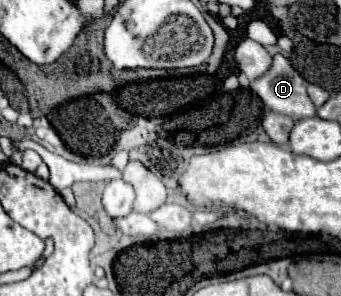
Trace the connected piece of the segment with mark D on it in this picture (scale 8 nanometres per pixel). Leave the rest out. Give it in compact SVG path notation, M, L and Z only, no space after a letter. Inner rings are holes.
M280 52L272 56L266 74L256 78L250 88L260 96L264 106L294 118L308 118L316 114L316 106L306 94L306 80L292 68L290 60Z

